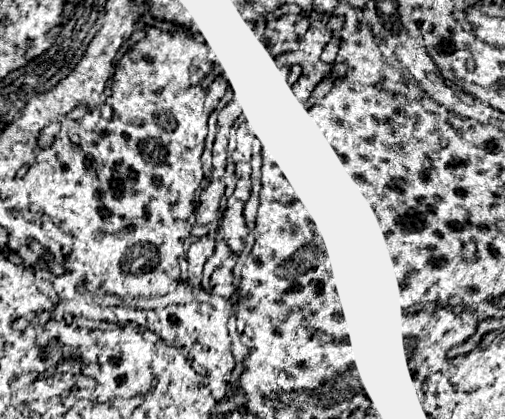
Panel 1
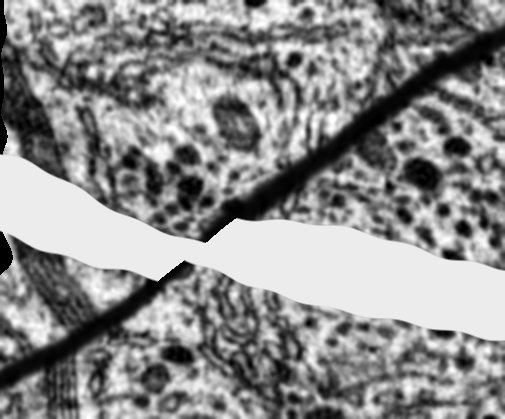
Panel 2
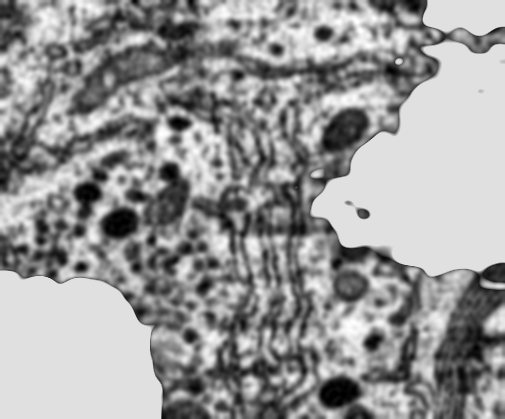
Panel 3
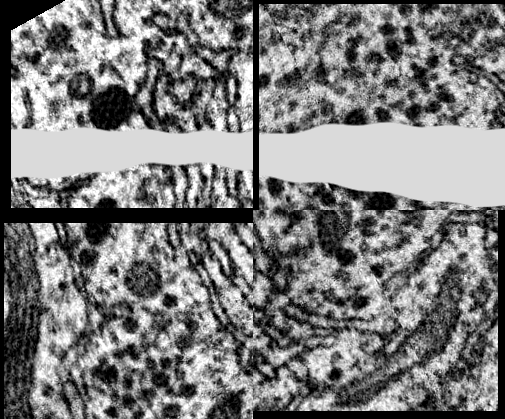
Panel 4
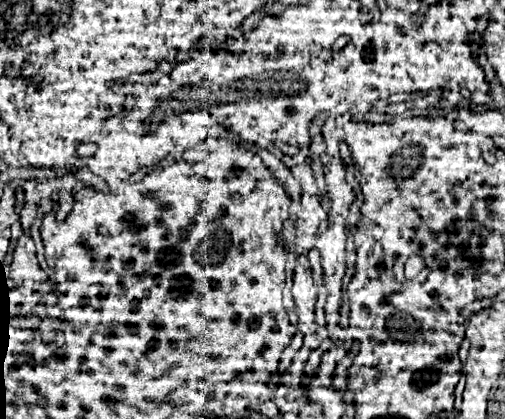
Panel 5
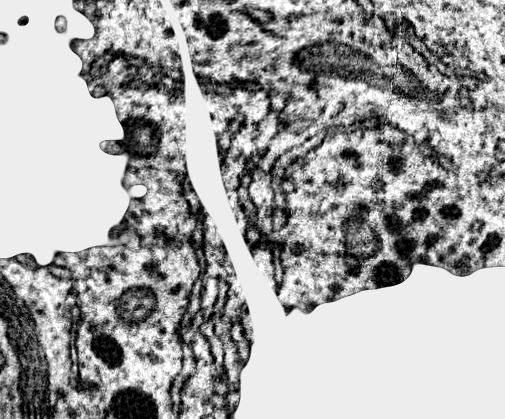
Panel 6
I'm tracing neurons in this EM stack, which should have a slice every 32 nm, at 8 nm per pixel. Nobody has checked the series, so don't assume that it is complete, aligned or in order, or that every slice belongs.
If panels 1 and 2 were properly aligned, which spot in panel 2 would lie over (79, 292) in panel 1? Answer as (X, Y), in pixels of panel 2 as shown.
(187, 55)

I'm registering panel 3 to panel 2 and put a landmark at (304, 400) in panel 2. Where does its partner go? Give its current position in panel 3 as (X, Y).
(213, 405)

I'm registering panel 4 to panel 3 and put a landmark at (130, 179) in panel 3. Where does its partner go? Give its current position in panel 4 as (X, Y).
(378, 232)

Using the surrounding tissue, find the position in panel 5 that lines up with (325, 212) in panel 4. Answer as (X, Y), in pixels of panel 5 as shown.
(216, 258)

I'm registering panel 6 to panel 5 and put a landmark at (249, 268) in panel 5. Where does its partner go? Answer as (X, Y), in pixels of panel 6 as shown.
(320, 251)

